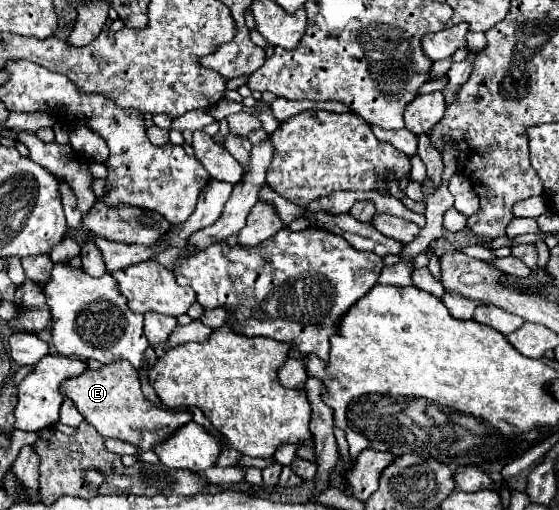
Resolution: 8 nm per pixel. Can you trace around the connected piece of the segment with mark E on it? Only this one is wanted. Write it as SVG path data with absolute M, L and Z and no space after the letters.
M129 362L107 364L101 370L87 370L77 378L69 378L61 384L61 392L71 398L83 418L97 428L103 438L117 438L133 444L135 448L147 452L157 444L173 436L181 426L193 420L193 414L187 410L161 410L151 404L143 392L137 370Z

